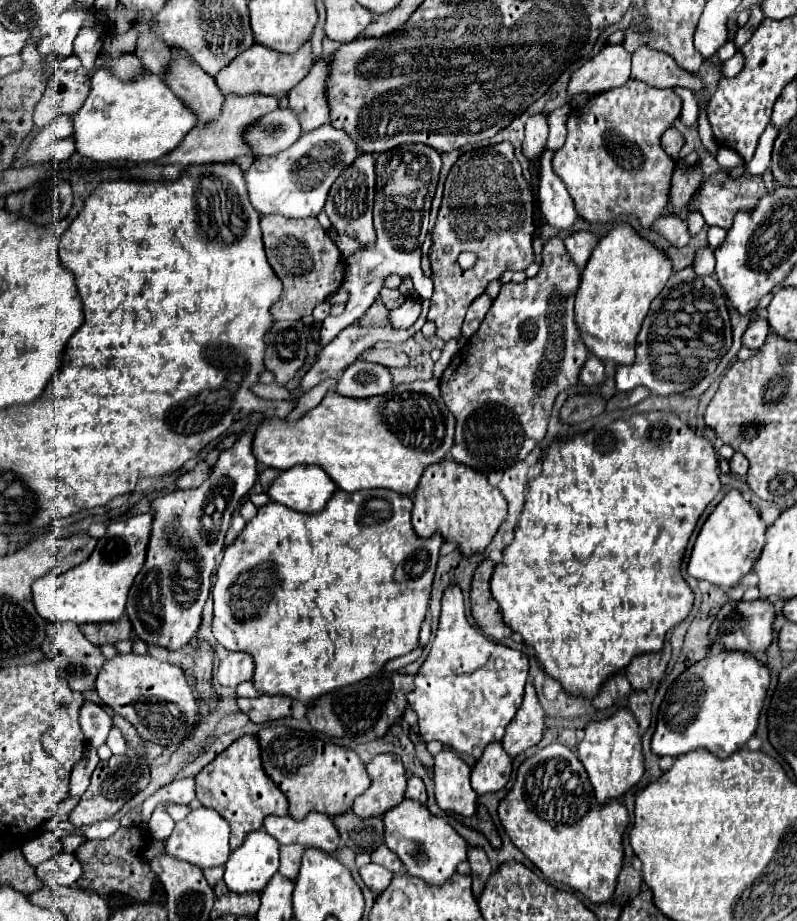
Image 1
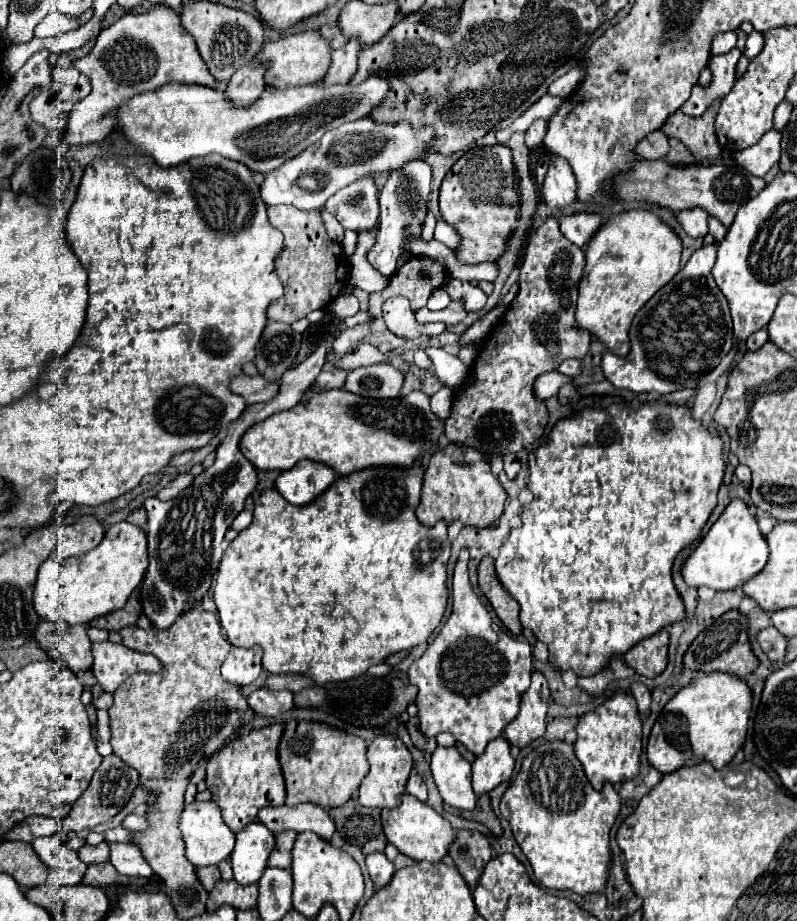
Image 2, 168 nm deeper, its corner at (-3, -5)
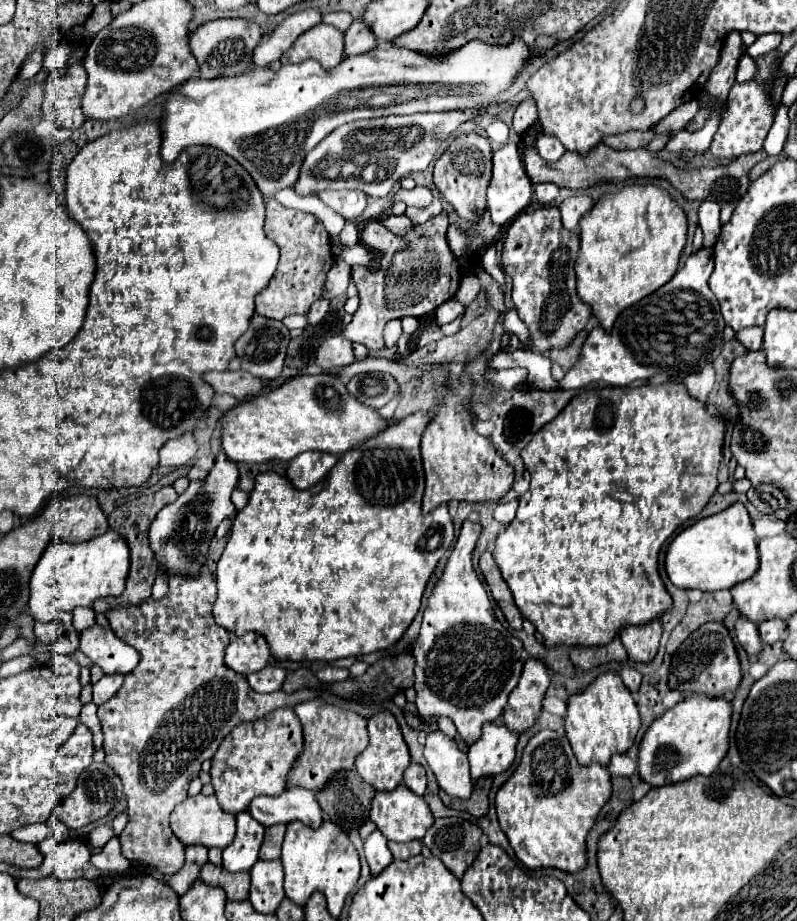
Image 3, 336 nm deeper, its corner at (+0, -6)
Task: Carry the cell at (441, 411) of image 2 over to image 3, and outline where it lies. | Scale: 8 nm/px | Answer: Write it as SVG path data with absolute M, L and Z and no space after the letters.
M422 411L404 417L402 421L380 431L376 437L370 437L368 441L364 441L360 449L350 449L350 453L344 453L344 457L338 459L336 467L332 467L332 471L310 489L294 489L290 481L278 475L276 471L260 473L256 477L256 485L254 485L254 491L250 493L246 507L236 513L230 539L218 561L218 569L216 569L218 595L212 607L212 615L216 623L220 623L222 627L226 627L228 631L236 635L244 635L246 631L256 631L264 635L270 645L272 655L278 661L334 661L342 657L366 655L366 653L380 651L380 649L394 645L402 637L402 633L408 629L412 619L416 617L426 583L436 563L442 559L442 555L446 553L446 549L450 547L454 539L452 517L448 513L448 505L440 505L432 513L422 513L424 469L422 469L422 457L420 457L420 437L428 423L430 423L430 415Z

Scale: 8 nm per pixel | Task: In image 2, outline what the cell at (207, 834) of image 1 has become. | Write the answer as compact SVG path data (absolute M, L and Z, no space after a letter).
M193 802L185 806L181 820L179 820L179 830L183 834L183 840L187 844L185 856L187 860L201 868L201 866L217 866L221 860L227 860L233 852L235 846L235 834L227 828L227 824L221 818L221 810L215 802Z

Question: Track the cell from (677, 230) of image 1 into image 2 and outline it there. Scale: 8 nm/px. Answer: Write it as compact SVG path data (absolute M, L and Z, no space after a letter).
M695 208L689 212L683 210L677 214L677 222L683 226L687 236L691 236L691 238L699 238L699 236L707 234L707 218L709 218L709 214L701 208Z

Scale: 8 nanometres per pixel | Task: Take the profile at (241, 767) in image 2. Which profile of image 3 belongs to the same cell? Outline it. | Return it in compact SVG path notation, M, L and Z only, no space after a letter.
M290 707L276 709L264 715L260 721L248 721L236 727L220 745L212 759L212 785L218 803L230 811L240 813L248 809L250 801L258 795L276 797L284 793L288 773L302 749L302 725Z

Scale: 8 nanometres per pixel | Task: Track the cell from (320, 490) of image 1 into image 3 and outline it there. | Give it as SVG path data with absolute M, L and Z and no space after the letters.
M300 453L290 461L288 479L296 489L308 489L328 475L336 461L338 457L328 457L328 453Z

